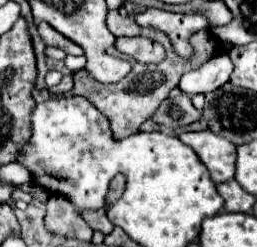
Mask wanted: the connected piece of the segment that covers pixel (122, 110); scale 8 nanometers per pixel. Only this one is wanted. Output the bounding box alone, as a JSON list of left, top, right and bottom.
[71,29,229,139]

